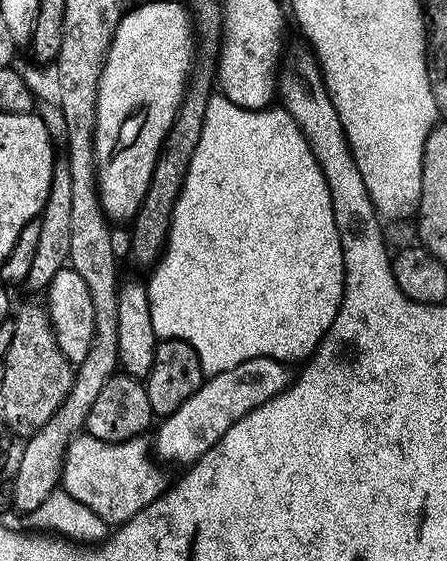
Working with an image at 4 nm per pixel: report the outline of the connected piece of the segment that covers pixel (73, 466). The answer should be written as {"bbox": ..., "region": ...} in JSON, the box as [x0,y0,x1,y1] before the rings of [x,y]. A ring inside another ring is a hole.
{"bbox":[59,434,167,526],"region":[[[78,434],[65,449],[59,484],[64,492],[93,510],[108,526],[116,526],[126,524],[139,510],[151,506],[155,498],[165,493],[167,481],[160,467],[151,455],[151,444],[145,436],[112,444],[88,434]]]}

